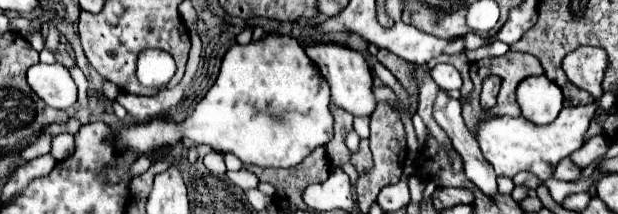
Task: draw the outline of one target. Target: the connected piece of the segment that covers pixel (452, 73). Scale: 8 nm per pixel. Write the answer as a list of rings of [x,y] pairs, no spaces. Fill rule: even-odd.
[[[438,63],[436,67],[430,69],[430,75],[446,91],[462,87],[462,75],[460,75],[460,71],[454,65],[450,65],[450,63]]]

